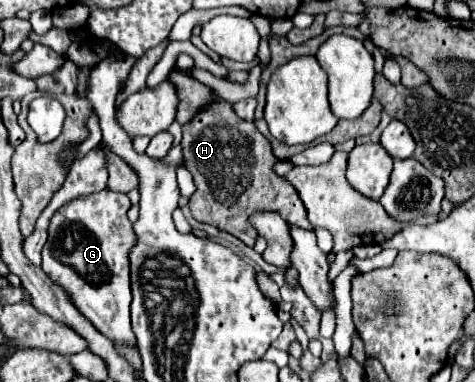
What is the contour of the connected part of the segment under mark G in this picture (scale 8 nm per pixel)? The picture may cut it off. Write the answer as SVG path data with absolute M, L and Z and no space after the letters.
M104 189L100 193L92 193L90 197L82 197L82 201L70 201L66 209L60 209L54 215L54 221L50 221L50 237L48 243L42 249L42 269L44 273L62 285L66 293L70 293L74 305L78 311L92 321L92 325L106 335L110 341L126 341L132 345L136 341L132 327L130 327L130 251L138 243L138 237L134 237L132 223L128 219L130 199L124 193L114 193L110 189Z

